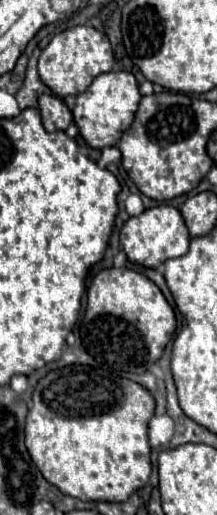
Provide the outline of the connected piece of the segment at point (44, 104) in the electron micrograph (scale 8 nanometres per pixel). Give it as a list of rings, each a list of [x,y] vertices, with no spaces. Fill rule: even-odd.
[[[55,95],[39,97],[39,113],[47,131],[65,131],[73,121],[67,105],[61,101],[61,97]]]

